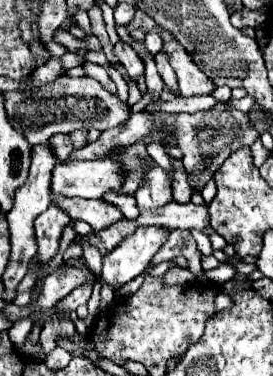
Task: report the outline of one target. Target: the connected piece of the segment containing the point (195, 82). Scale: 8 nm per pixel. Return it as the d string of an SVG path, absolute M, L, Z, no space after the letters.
M165 41L163 51L167 53L169 63L179 79L179 91L183 97L209 95L215 89L213 81L209 81L209 77L205 77L205 73L201 73L197 65L193 65L193 59L189 57L189 53L185 53L185 49L181 49L181 45L177 45L175 41Z

